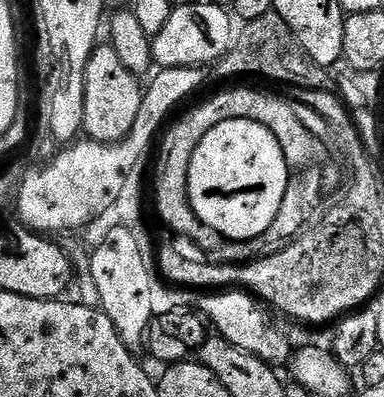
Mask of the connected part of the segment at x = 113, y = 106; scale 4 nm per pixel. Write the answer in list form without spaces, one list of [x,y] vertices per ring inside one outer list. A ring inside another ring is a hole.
[[[109,43],[99,44],[88,59],[88,67],[84,71],[82,133],[89,140],[114,145],[130,134],[132,123],[136,123],[136,115],[140,115],[140,103],[144,92],[143,82],[138,81],[141,81],[139,74],[128,71],[128,67],[124,67],[120,55],[116,55],[116,51]]]

